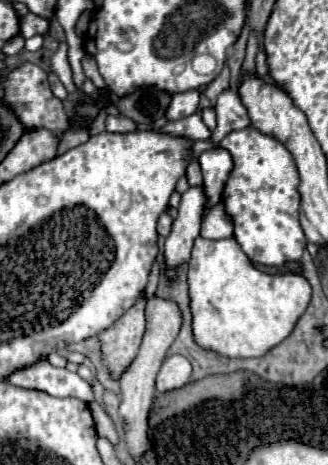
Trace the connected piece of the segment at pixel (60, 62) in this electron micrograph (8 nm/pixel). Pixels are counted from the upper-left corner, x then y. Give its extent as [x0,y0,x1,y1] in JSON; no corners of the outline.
[51,42,77,90]

